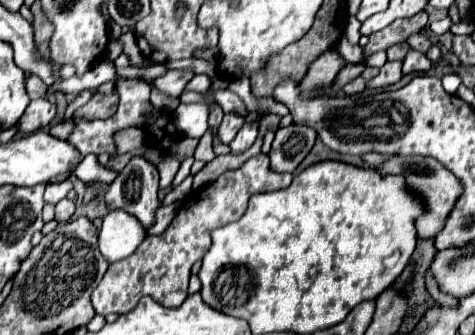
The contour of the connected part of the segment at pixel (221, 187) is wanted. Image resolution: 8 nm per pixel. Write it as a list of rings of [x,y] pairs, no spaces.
[[[257,154],[249,158],[241,168],[223,172],[209,186],[193,190],[185,198],[175,220],[161,236],[147,236],[127,260],[113,262],[109,266],[107,274],[91,294],[95,312],[101,316],[113,312],[123,314],[133,310],[143,296],[151,296],[155,302],[167,308],[179,308],[187,298],[187,284],[193,262],[201,260],[211,248],[211,230],[239,220],[253,194],[287,188],[291,180],[291,174],[277,174],[269,168],[269,156]]]

